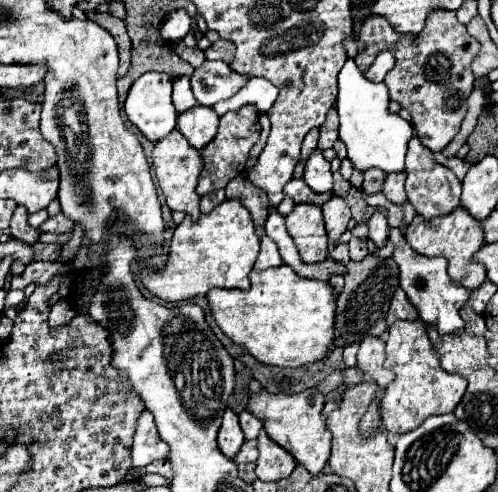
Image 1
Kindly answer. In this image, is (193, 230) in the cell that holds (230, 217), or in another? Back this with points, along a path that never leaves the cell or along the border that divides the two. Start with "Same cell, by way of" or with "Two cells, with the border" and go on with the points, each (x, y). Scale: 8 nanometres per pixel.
Same cell, by way of (210, 223), (197, 230)

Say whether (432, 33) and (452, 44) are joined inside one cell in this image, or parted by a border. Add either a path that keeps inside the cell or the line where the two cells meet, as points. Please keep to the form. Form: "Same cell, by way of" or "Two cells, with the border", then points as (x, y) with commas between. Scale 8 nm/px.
Same cell, by way of (442, 40)

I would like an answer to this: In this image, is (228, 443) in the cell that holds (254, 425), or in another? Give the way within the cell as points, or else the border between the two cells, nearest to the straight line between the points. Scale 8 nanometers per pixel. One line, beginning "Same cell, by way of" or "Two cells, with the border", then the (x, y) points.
Two cells, with the border (238, 414), (239, 423), (241, 429), (243, 430), (244, 438), (246, 440)

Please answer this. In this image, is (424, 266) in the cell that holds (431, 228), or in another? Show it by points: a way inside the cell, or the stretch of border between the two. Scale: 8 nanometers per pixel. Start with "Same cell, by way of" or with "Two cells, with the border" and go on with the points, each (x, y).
Two cells, with the border (404, 230), (407, 243), (417, 253), (422, 253), (427, 257), (444, 257), (448, 261), (447, 273), (451, 281), (458, 286), (472, 290)

